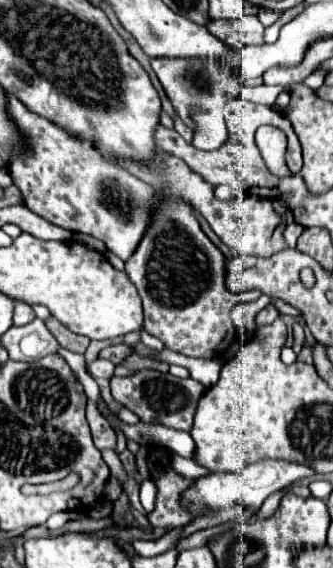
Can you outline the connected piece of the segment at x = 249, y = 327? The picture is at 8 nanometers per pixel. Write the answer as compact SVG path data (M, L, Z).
M262 295L260 299L252 301L252 303L240 303L232 309L232 321L238 329L246 329L246 331L254 331L254 315L264 309L270 303L270 297Z

